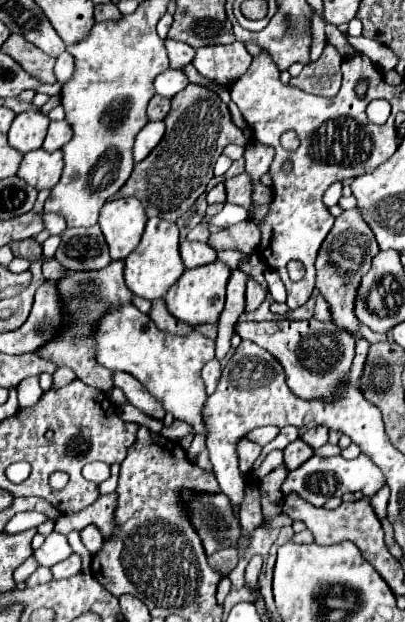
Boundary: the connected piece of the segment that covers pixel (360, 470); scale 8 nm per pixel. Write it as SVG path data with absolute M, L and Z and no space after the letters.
M360 453L352 461L346 461L342 455L326 457L326 459L312 455L304 465L300 465L296 471L292 471L286 477L286 481L282 483L282 493L286 495L290 491L296 491L306 501L312 501L312 505L322 507L330 497L342 497L344 493L350 493L350 491L362 491L364 495L374 495L382 485L384 485L384 477L380 469L364 453Z

